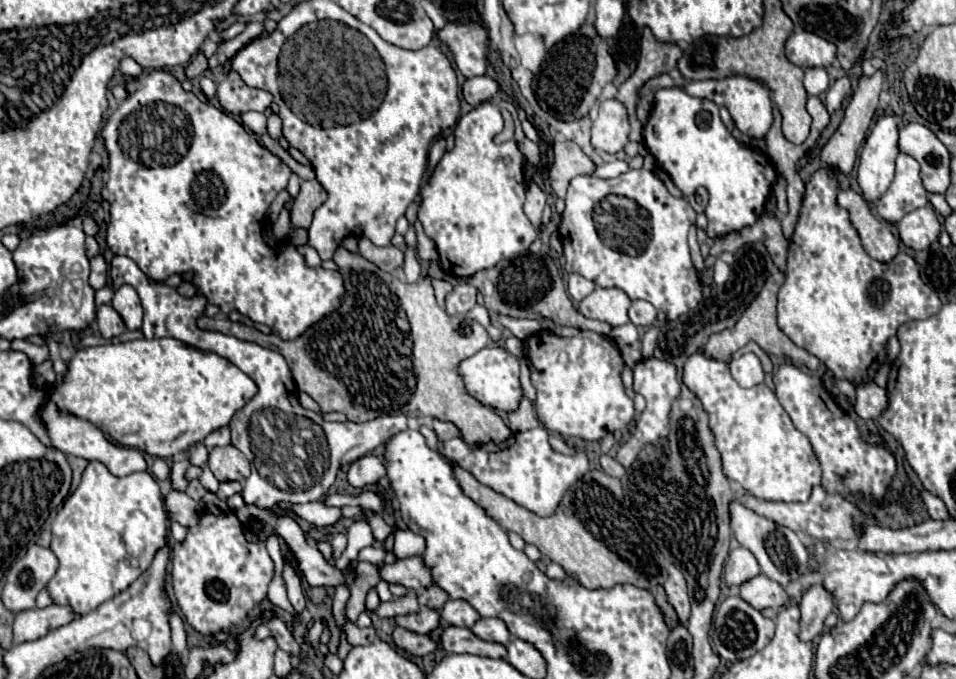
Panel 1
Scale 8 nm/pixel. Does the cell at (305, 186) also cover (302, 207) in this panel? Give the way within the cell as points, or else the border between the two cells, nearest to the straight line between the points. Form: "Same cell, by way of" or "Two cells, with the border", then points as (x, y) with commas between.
Same cell, by way of (306, 197)

